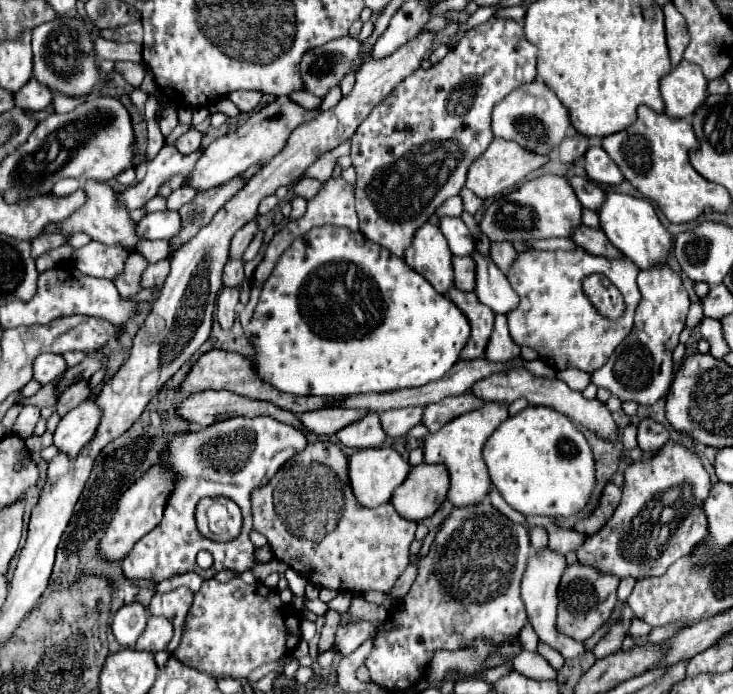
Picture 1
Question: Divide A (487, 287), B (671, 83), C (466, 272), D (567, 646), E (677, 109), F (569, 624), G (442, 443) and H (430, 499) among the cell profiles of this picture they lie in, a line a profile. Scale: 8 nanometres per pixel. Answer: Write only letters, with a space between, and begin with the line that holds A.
A
B E
C
D
F
G
H

